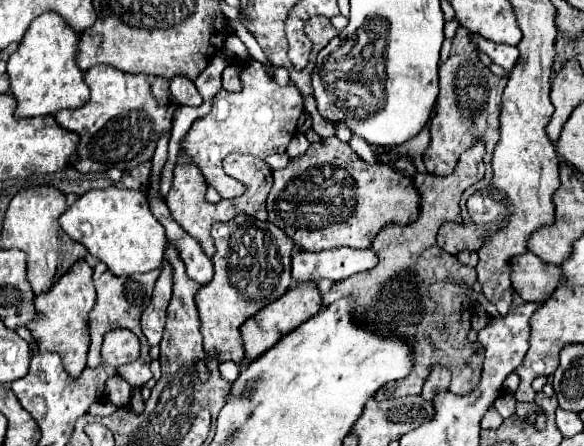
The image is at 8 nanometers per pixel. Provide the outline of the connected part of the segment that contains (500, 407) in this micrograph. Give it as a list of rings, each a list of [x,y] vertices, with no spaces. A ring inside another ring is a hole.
[[[505,393],[499,396],[494,402],[494,407],[499,414],[504,418],[508,418],[515,414],[516,411],[516,399],[513,394]]]

